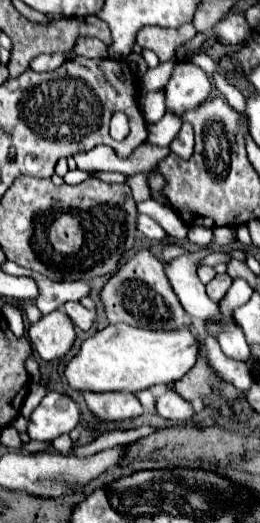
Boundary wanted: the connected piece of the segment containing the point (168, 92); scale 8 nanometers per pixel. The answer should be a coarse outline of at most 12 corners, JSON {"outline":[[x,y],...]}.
{"outline":[[178,61],[164,87],[166,111],[182,115],[208,99],[210,77]]}

